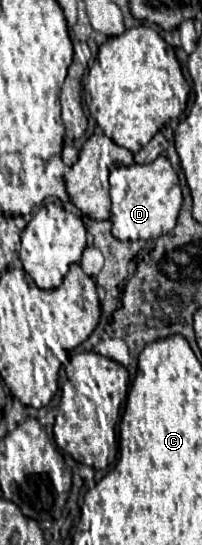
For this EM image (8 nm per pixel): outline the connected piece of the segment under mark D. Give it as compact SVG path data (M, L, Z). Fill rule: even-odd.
M159 156L149 164L131 164L113 168L109 174L111 184L111 222L113 236L119 240L149 240L169 234L175 228L181 208L181 188L177 172L173 170L167 156Z

